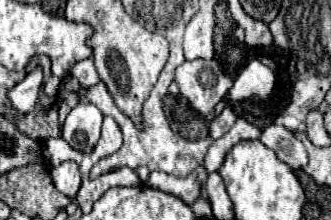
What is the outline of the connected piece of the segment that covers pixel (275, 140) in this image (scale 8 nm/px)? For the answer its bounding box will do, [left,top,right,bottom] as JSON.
[259,126,307,170]

